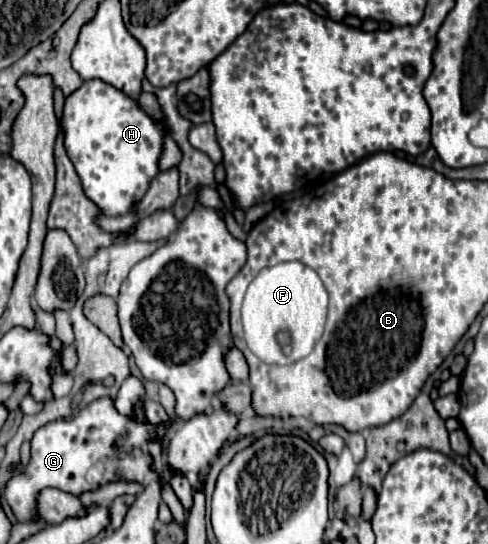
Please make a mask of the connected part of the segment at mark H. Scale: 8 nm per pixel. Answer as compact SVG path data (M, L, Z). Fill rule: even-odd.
M92 79L82 83L82 87L66 99L60 129L66 135L64 145L82 179L84 193L104 211L104 215L126 215L130 207L144 197L150 181L158 175L158 159L164 143L162 125L152 121L132 97L100 79Z

